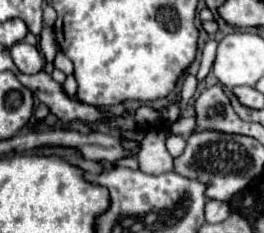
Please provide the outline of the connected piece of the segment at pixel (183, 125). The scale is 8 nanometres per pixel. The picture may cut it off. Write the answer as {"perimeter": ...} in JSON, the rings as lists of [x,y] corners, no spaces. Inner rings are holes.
{"perimeter":[[[191,116],[191,118],[181,118],[179,122],[173,122],[171,124],[171,130],[175,132],[175,134],[183,134],[185,138],[195,130],[195,116]]]}

